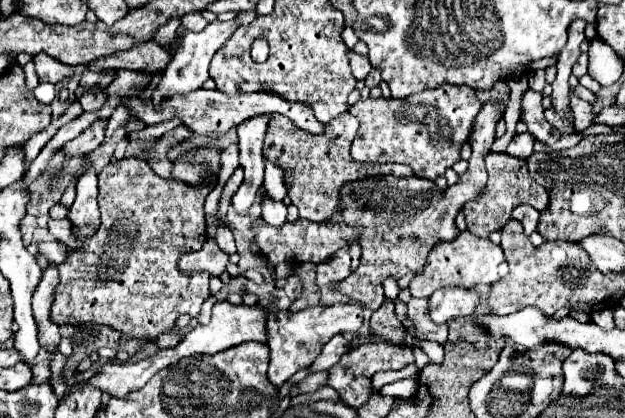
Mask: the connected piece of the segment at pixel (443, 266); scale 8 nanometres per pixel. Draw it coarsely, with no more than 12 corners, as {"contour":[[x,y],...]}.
{"contour":[[461,232],[429,252],[413,298],[447,286],[495,284],[509,266],[501,246]]}

